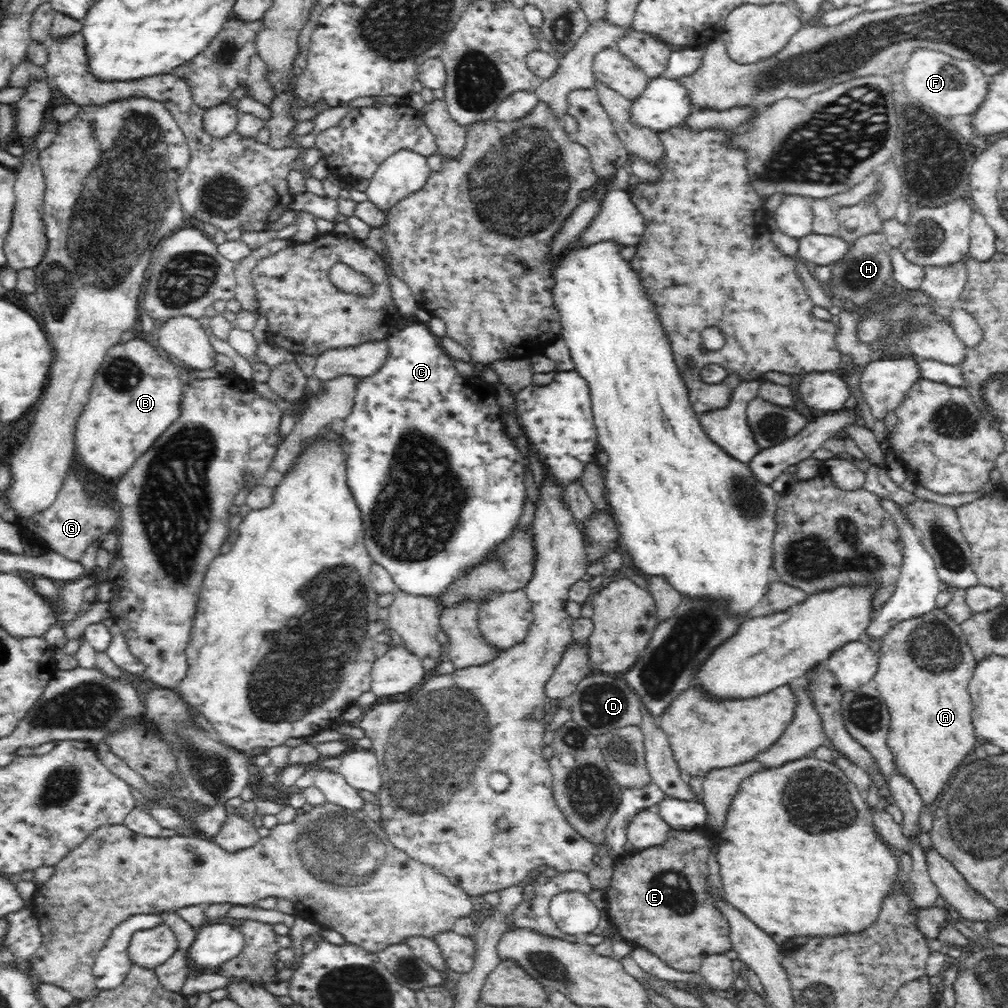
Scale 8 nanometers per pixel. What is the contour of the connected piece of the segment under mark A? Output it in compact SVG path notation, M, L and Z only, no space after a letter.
M937 607L923 616L898 621L881 636L880 643L876 674L870 682L884 697L891 715L888 745L895 753L896 770L911 778L920 791L924 806L929 809L952 772L961 764L980 760L974 751L977 738L971 720L972 699L967 687L977 663L960 624L952 620L945 609Z

